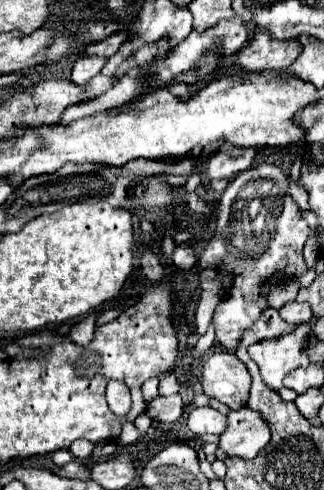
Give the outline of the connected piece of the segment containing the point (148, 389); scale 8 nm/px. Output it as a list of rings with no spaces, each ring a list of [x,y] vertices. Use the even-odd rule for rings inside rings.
[[[150,378],[142,384],[142,394],[146,402],[152,402],[158,396],[158,378]]]

